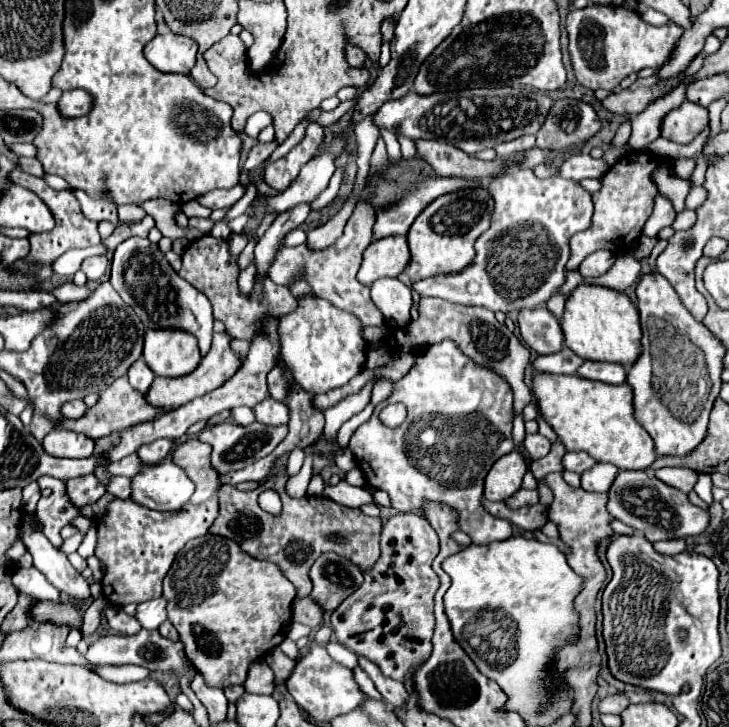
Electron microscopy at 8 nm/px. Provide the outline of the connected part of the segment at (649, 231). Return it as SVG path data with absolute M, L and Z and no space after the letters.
M661 194L655 196L655 208L653 208L653 214L649 216L649 220L645 222L645 228L643 228L643 234L645 236L657 236L657 232L665 226L671 226L673 220L675 220L677 212L673 210L673 206L669 204L667 198L663 198Z

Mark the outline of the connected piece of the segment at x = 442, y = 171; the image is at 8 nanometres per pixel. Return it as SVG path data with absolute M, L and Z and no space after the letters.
M417 140L417 152L433 166L433 170L439 176L451 176L451 178L495 178L495 170L499 170L501 160L477 160L475 156L465 154L463 150L441 144L441 142L427 142Z

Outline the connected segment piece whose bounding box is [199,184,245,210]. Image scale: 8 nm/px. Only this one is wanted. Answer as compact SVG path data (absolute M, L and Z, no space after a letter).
M239 184L239 186L231 188L231 190L213 190L213 192L205 194L205 196L201 196L199 202L201 202L205 208L211 208L211 210L215 210L215 208L229 208L229 206L233 206L243 194L245 194L245 190L243 190L243 186Z

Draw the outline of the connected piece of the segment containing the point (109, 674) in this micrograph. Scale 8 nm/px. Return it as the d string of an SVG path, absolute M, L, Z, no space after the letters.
M92 665L92 667L93 671L103 679L117 684L136 682L146 678L150 674L147 668L137 665Z

